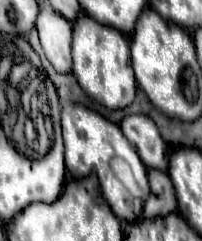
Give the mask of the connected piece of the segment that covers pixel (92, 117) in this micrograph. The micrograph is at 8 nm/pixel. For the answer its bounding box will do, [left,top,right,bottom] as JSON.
[62,104,150,224]

